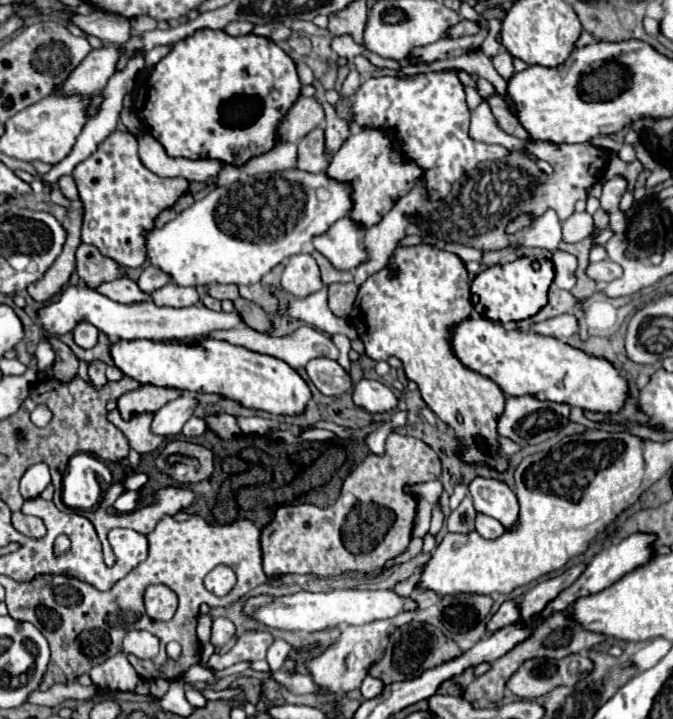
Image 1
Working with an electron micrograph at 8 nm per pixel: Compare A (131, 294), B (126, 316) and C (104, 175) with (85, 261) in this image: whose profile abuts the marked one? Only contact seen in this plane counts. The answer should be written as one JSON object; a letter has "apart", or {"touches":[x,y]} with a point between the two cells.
{"A":{"touches":[109,282]},"B":{"touches":[87,286]},"C":{"touches":[103,254]}}

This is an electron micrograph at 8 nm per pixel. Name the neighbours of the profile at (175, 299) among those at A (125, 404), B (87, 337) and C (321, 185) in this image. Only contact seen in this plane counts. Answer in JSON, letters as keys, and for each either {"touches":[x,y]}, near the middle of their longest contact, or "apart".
{"A":"apart","B":"apart","C":{"touches":[184,286]}}

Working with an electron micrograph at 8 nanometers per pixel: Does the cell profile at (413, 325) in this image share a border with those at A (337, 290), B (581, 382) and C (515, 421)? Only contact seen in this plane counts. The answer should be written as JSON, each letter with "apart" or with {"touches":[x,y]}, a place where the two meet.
{"A":{"touches":[355,302]},"B":{"touches":[464,365]},"C":{"touches":[500,416]}}

